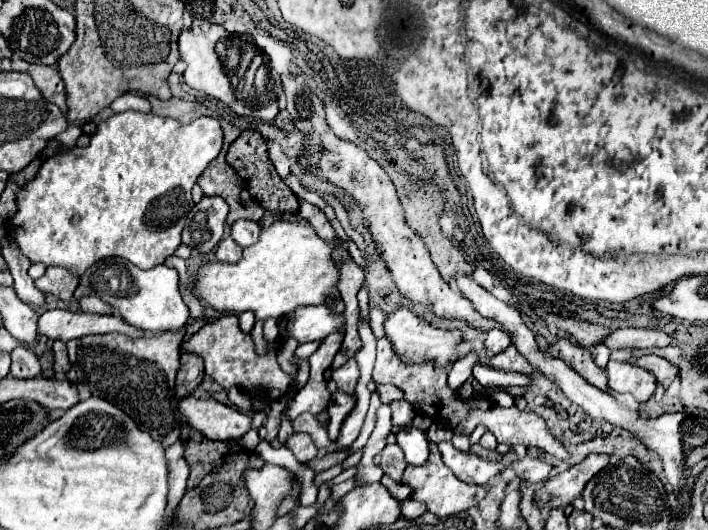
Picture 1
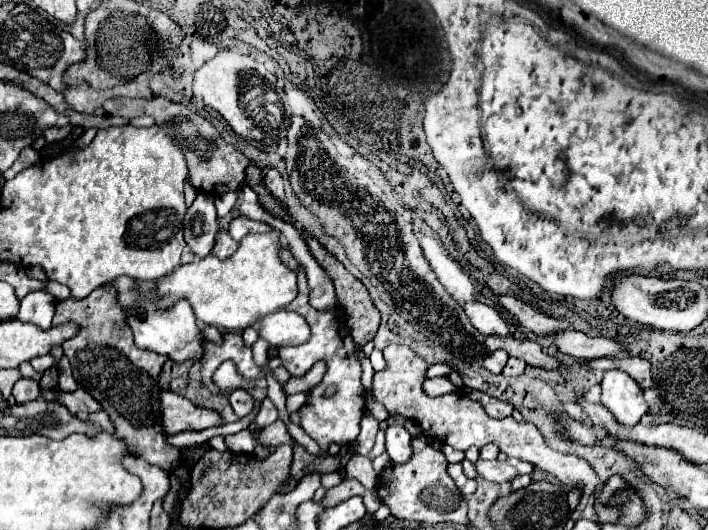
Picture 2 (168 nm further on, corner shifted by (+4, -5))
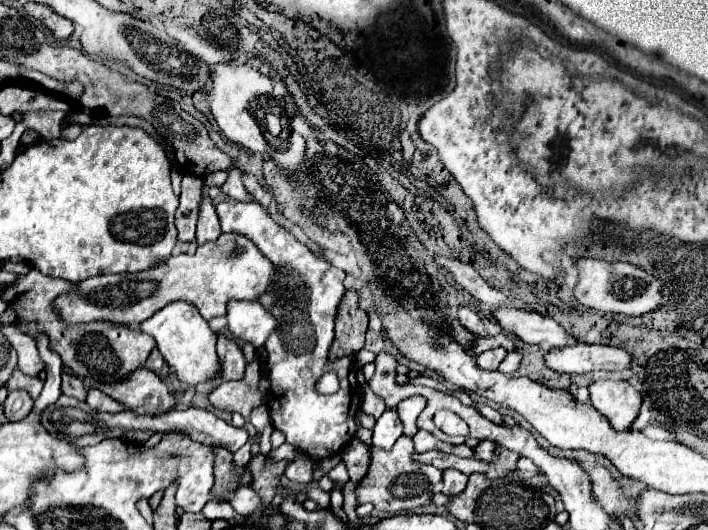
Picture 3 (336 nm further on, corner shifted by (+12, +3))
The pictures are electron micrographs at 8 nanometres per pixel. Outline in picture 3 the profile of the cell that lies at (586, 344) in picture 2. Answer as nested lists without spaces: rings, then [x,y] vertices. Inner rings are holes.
[[[494,307],[490,309],[500,327],[520,341],[528,345],[538,345],[540,349],[556,349],[568,343],[574,343],[572,335],[568,335],[554,319],[538,315],[534,311],[512,309],[512,307]]]

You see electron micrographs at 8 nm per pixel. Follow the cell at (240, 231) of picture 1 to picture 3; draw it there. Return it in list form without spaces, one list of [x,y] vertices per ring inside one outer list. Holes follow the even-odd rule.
[[[226,199],[216,205],[216,213],[224,233],[240,233],[248,237],[276,269],[272,283],[262,297],[258,297],[260,305],[276,319],[276,329],[264,343],[268,351],[270,423],[286,435],[286,443],[298,447],[308,457],[330,457],[342,451],[342,447],[354,437],[354,415],[360,411],[362,397],[362,389],[356,385],[358,369],[354,357],[342,357],[334,363],[328,361],[338,303],[346,293],[342,285],[346,275],[322,257],[314,255],[306,245],[298,243],[286,229],[270,219],[266,209],[254,201],[242,203]],[[326,371],[334,371],[340,379],[340,389],[332,395],[322,395],[314,387]]]

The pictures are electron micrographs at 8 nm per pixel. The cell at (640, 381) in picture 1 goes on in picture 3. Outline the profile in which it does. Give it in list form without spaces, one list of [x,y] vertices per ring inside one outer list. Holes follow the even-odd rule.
[[[596,381],[590,385],[590,401],[616,431],[624,431],[638,417],[642,397],[628,381]]]

